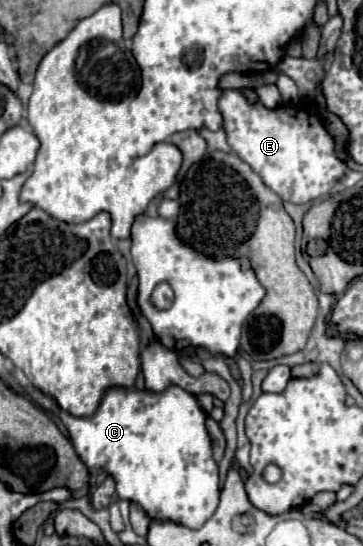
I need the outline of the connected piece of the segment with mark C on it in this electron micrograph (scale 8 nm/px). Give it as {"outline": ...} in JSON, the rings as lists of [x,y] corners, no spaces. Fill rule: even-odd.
{"outline":[[[172,385],[160,393],[148,389],[112,387],[104,393],[98,409],[90,417],[74,417],[62,409],[56,411],[64,423],[72,447],[90,473],[108,473],[116,483],[120,501],[134,501],[154,521],[174,521],[190,529],[202,527],[214,515],[220,499],[218,465],[212,457],[212,439],[206,429],[206,413],[198,399],[188,391]]]}

